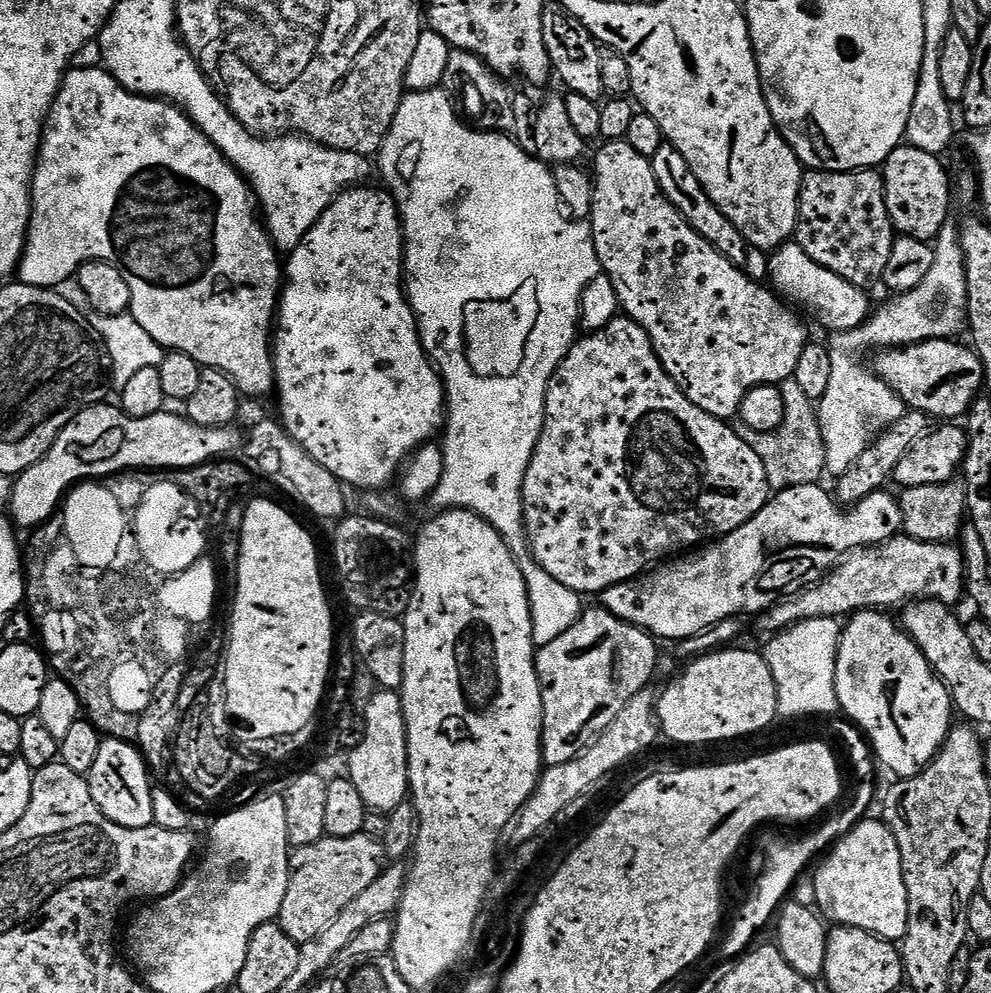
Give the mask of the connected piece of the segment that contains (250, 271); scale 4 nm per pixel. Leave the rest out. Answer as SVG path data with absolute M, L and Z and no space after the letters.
M103 67L72 68L65 72L64 80L52 104L52 110L40 137L40 154L36 158L36 172L32 176L32 221L28 227L28 240L18 265L18 280L35 288L59 289L68 279L79 273L82 262L107 260L126 278L130 286L132 306L130 315L163 346L165 350L190 354L201 368L222 370L236 384L245 397L272 396L276 386L276 367L272 361L274 325L278 319L282 295L282 256L267 227L254 207L250 184L240 171L196 128L175 104L150 96L133 95Z

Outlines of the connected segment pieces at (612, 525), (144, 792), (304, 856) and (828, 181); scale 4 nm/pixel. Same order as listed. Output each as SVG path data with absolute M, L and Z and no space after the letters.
M623 314L617 315L616 319L610 321L602 330L581 335L572 345L572 349L565 354L564 360L557 366L548 383L542 434L538 438L538 446L530 458L530 466L522 482L524 529L528 535L528 550L538 562L538 566L542 566L546 574L550 574L550 578L581 594L605 592L610 586L632 580L640 573L647 572L649 568L685 550L692 550L705 542L730 535L750 518L754 518L754 514L758 514L758 510L762 510L762 506L768 503L769 499L770 489L766 482L766 470L762 470L762 458L758 458L758 454L754 454L754 450L750 450L750 446L746 446L746 442L738 438L731 423L706 414L706 410L694 406L690 398L686 398L674 378L666 374L652 345L652 339L638 322Z
M105 739L98 750L98 758L87 774L90 794L110 818L118 826L127 828L151 828L154 824L154 806L152 805L153 781L148 781L148 768L141 749L127 740Z
M325 836L316 844L297 848L288 862L286 898L282 898L282 910L278 922L298 945L310 942L374 882L386 867L383 843L375 836L351 836L334 838Z
M808 170L803 173L800 181L800 201L798 202L798 218L796 219L794 240L795 243L802 246L802 250L806 250L806 254L810 254L810 258L814 258L814 262L818 262L818 266L822 266L826 270L834 270L834 274L838 274L838 278L846 278L846 282L850 282L855 288L861 290L871 289L871 284L879 285L884 279L886 261L890 258L893 239L894 229L892 227L892 219L886 210L886 198L884 197L884 178L879 171L817 172L815 170Z

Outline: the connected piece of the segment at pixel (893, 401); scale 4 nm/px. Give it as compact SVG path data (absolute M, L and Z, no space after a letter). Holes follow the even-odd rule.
M946 226L934 241L934 266L930 274L914 290L893 295L868 319L848 332L838 332L831 337L830 386L818 402L818 415L822 442L826 446L825 469L840 477L850 462L862 454L862 450L876 439L877 430L889 428L906 410L902 398L886 382L860 361L863 352L886 348L902 348L906 344L921 344L923 340L947 340L959 337L968 322L968 291L966 290L966 266L964 251L960 245L960 233L955 227ZM836 420L857 420L876 428L836 428Z

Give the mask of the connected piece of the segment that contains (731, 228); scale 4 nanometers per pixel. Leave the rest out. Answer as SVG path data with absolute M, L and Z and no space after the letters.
M665 142L650 159L654 176L658 178L658 186L678 210L678 214L682 214L682 218L686 218L686 222L690 222L690 226L694 226L697 234L706 238L706 242L710 242L710 246L714 246L718 254L722 254L730 262L743 266L750 247L748 241L744 239L738 226L734 226L734 222L730 222L730 218L726 218L726 214L722 214L722 210L718 210L718 206L710 202L708 192L702 186L702 182L694 178L694 170L690 162L686 162L684 155L673 144Z

